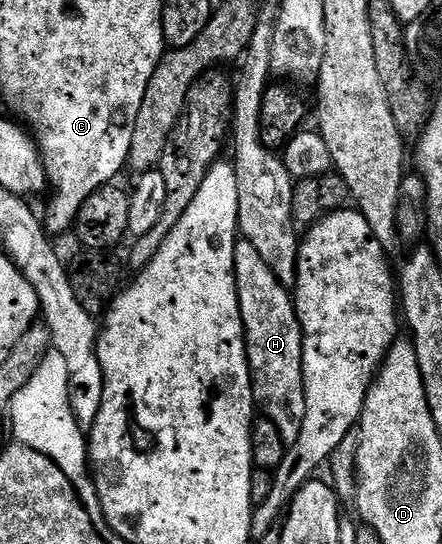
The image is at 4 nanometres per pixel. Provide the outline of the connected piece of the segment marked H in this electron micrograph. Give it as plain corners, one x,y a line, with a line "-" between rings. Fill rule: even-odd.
240,241
234,250
234,276
238,286
238,300
242,324
246,330
246,356
250,366
250,380
254,386
254,402
257,410
280,429
280,437
289,445
300,437
300,429
306,412
306,394
302,376
302,326
294,308
291,292
279,281
272,269
264,265
264,260
252,245

